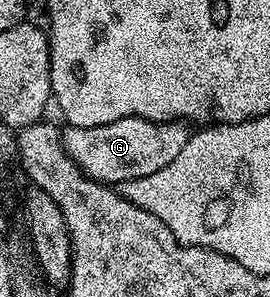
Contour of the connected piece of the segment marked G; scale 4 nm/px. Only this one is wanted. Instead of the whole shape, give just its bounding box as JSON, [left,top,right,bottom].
[61,117,191,187]

